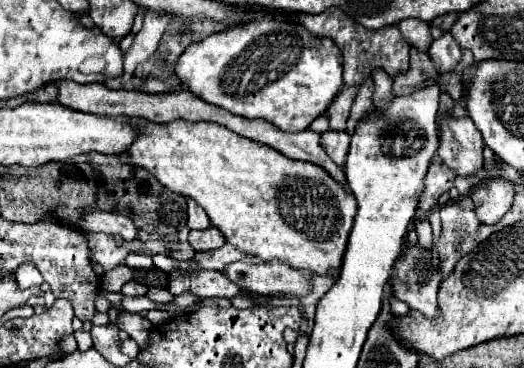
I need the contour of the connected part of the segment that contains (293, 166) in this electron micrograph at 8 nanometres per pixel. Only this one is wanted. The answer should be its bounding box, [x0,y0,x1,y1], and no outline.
[126,119,356,275]

